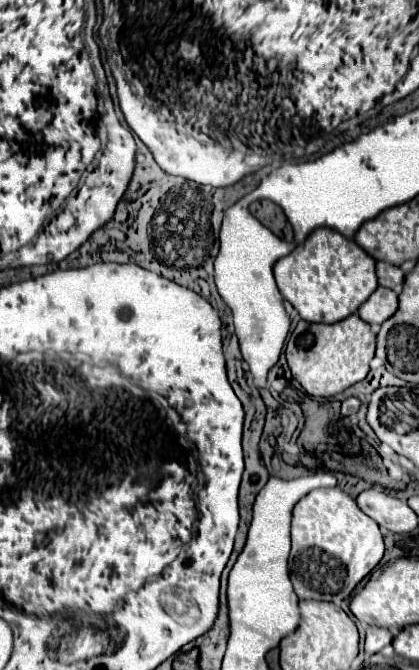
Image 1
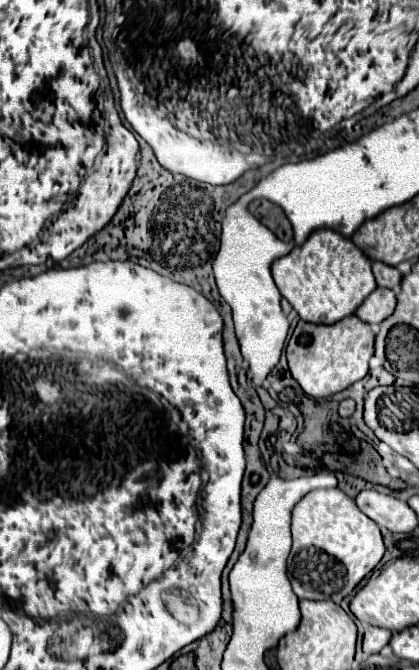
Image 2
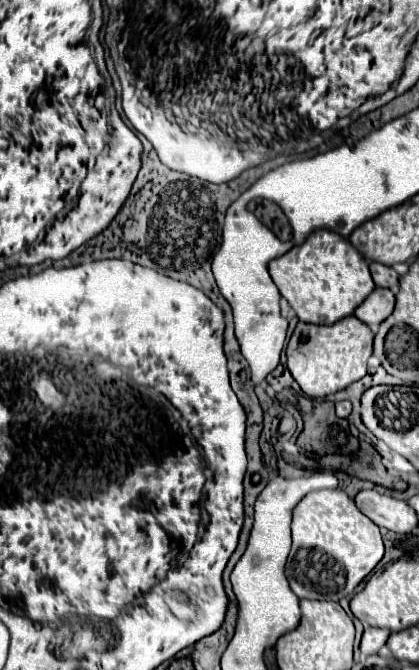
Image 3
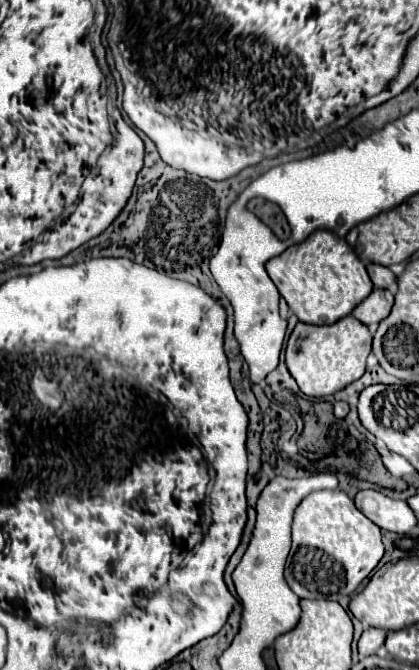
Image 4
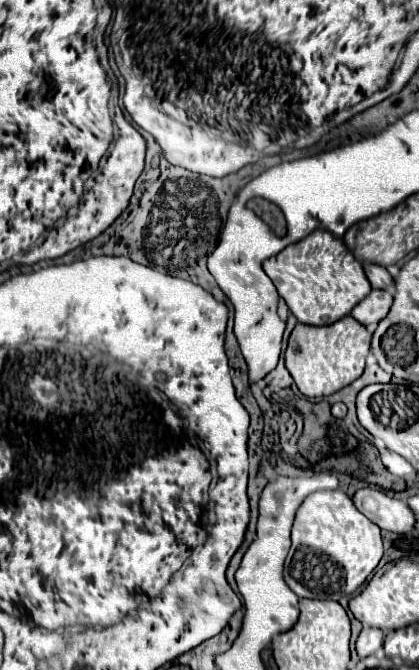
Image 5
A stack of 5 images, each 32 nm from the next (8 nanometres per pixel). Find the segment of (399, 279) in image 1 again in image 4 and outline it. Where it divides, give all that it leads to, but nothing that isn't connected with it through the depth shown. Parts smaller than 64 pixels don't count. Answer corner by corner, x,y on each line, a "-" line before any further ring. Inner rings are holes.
368,262
366,268
368,268
368,274
370,274
370,278
372,278
374,288
386,288
386,290
390,290
392,294
398,292
396,274
394,274
390,268
386,268
386,266
382,266
382,264
372,264
372,262

